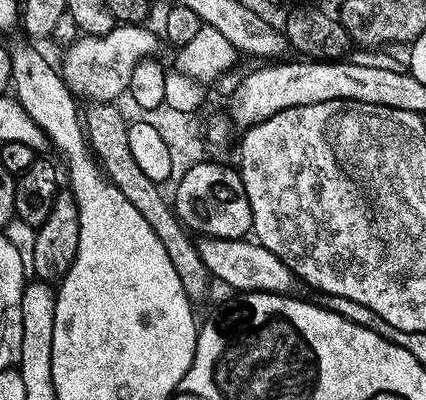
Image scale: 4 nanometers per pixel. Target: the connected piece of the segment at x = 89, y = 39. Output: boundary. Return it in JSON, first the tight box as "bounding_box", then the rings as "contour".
{"bounding_box":[59,23,157,103],"contour":[[[117,23],[111,31],[98,37],[81,35],[59,61],[59,72],[65,78],[69,92],[78,99],[89,103],[99,101],[116,102],[117,96],[124,94],[131,83],[131,71],[142,57],[153,57],[157,49],[157,37],[144,24],[127,25]]]}

